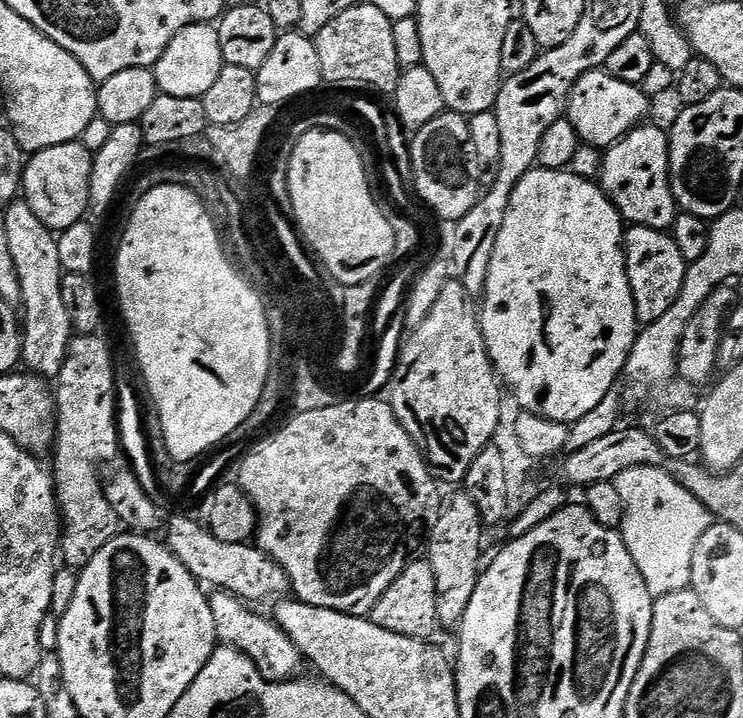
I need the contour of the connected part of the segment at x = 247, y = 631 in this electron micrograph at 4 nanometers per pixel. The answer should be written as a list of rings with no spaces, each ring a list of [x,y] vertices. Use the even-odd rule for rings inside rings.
[[[213,591],[208,596],[210,614],[214,614],[214,626],[216,638],[221,645],[229,649],[246,654],[256,663],[256,668],[261,676],[265,676],[270,682],[283,682],[291,680],[302,665],[300,652],[294,646],[285,632],[276,624],[275,619],[259,616],[255,607],[249,606],[233,592]]]

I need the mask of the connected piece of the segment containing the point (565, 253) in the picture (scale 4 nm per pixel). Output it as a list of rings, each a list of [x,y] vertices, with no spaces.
[[[539,166],[528,172],[526,178],[522,178],[522,182],[518,182],[510,198],[510,206],[506,210],[506,222],[502,222],[502,230],[498,230],[498,242],[494,242],[494,254],[490,254],[490,274],[486,278],[482,297],[484,308],[482,304],[478,312],[480,329],[484,332],[484,345],[492,360],[492,366],[496,369],[497,377],[510,396],[519,402],[521,409],[532,413],[533,416],[541,416],[543,420],[550,420],[553,425],[571,426],[576,421],[586,418],[586,414],[590,414],[590,410],[594,410],[598,402],[610,395],[616,379],[622,376],[628,367],[628,356],[638,335],[638,321],[624,257],[625,231],[624,217],[612,205],[599,183],[578,178],[570,170],[551,172]]]

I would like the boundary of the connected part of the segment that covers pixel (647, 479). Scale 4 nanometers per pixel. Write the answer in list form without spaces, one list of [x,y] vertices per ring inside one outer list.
[[[663,467],[631,468],[618,474],[614,483],[624,503],[622,535],[650,594],[655,598],[689,587],[694,550],[698,538],[712,528],[712,513]]]

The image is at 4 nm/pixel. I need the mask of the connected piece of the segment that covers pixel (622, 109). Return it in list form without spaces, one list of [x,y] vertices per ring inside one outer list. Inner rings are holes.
[[[597,70],[580,76],[568,95],[566,119],[578,130],[583,143],[601,150],[617,144],[627,132],[632,132],[649,119],[650,98],[640,87],[630,82],[618,82],[608,72]]]

